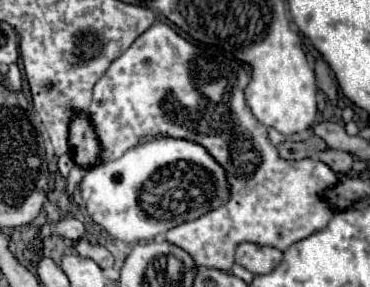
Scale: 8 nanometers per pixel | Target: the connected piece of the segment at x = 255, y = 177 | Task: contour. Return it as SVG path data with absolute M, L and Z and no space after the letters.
M155 21L143 35L139 35L133 45L117 57L105 75L97 81L93 89L93 101L89 105L89 121L99 139L99 159L97 163L107 163L121 157L127 149L135 147L145 137L169 135L175 139L193 141L209 151L209 155L225 169L229 183L229 201L195 221L181 223L165 233L165 239L183 251L187 251L197 267L213 267L227 271L233 267L233 255L239 243L257 243L285 251L293 243L321 231L327 227L335 209L325 201L325 191L337 185L337 175L321 161L281 161L277 149L269 143L267 127L261 125L249 105L245 103L243 91L249 83L247 67L233 57L205 57L203 51L175 33L167 23Z

